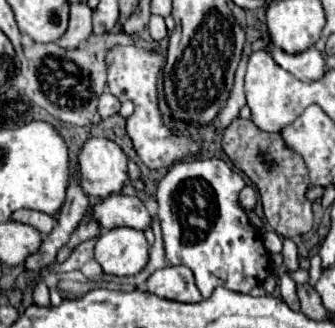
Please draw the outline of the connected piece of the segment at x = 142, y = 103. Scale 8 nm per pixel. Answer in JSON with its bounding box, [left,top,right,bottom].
[106,45,200,169]

